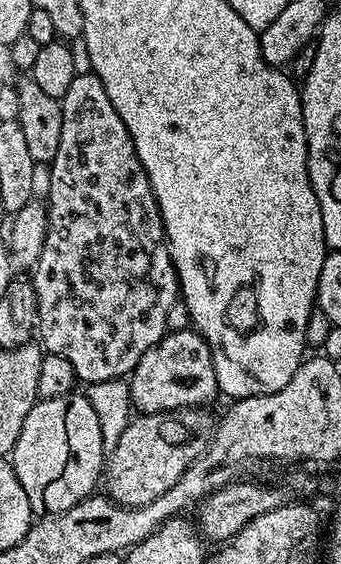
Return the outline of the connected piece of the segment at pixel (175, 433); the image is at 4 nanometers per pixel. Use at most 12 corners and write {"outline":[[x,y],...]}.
{"outline":[[201,407],[142,413],[108,455],[105,494],[143,507],[214,438]]}

